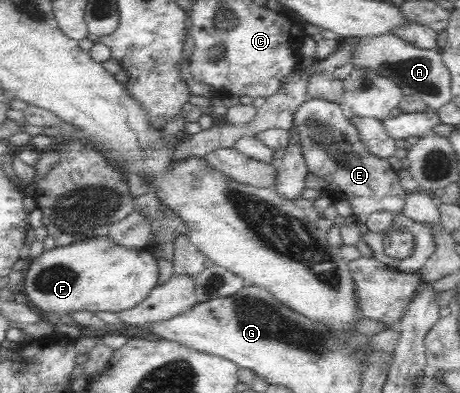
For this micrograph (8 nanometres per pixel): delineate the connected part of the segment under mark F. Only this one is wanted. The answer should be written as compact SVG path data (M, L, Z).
M105 236L45 250L33 258L20 287L30 307L36 311L119 313L147 299L157 285L157 277L157 260L147 249L134 250L115 245Z

